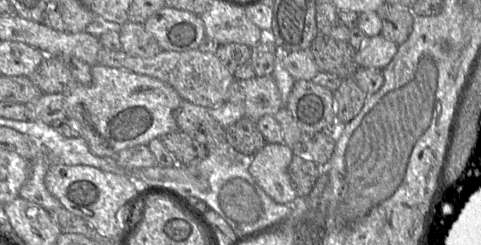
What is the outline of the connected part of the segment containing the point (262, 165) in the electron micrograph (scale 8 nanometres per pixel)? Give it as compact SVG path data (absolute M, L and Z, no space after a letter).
M266 143L248 159L248 171L263 191L278 204L294 204L297 193L288 168L294 154L282 143Z

